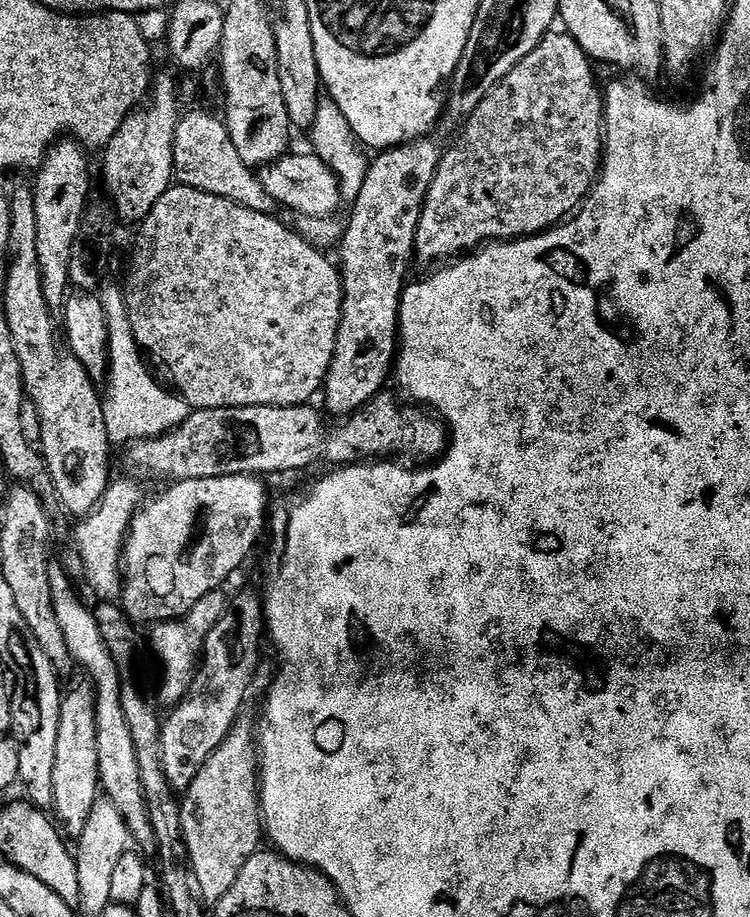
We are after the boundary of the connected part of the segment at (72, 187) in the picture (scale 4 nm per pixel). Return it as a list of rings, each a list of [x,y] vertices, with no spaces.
[[[60,138],[44,153],[44,162],[35,173],[36,184],[31,185],[34,194],[34,219],[38,221],[38,266],[42,274],[42,294],[54,310],[63,309],[70,295],[70,254],[84,225],[84,214],[89,207],[88,191],[92,188],[92,172],[88,169],[88,156],[83,144],[75,138]]]

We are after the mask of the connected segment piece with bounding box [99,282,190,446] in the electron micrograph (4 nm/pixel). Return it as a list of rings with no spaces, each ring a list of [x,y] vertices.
[[[111,282],[103,285],[99,293],[100,301],[104,304],[108,319],[108,363],[110,371],[106,377],[106,399],[104,413],[106,414],[106,434],[108,443],[113,446],[127,446],[138,440],[153,440],[156,436],[166,434],[176,428],[187,418],[190,405],[183,396],[175,391],[163,388],[150,373],[144,369],[140,361],[142,349],[136,343],[130,318],[126,310],[124,294],[119,283]]]

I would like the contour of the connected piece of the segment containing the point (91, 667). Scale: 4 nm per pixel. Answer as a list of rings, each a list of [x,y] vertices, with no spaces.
[[[56,562],[49,563],[50,568],[50,594],[54,598],[54,614],[58,614],[58,626],[62,626],[62,635],[66,637],[66,646],[72,655],[72,663],[77,669],[84,668],[84,672],[90,679],[96,683],[94,687],[94,699],[96,702],[96,737],[98,738],[98,770],[100,771],[100,787],[103,795],[111,800],[114,806],[122,814],[122,818],[128,827],[128,834],[133,845],[139,848],[139,851],[146,856],[155,855],[156,835],[154,826],[150,826],[150,814],[148,813],[148,803],[142,790],[142,778],[138,770],[138,753],[134,750],[134,738],[130,738],[130,726],[126,726],[126,713],[122,711],[122,698],[120,690],[122,687],[122,673],[102,634],[98,630],[96,613],[90,607],[84,608],[82,601],[76,597],[76,592],[72,589],[72,584],[68,581],[68,576],[64,573],[62,565]]]

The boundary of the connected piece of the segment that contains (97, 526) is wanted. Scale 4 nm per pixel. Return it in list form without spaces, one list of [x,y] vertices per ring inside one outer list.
[[[113,479],[95,510],[77,523],[80,525],[76,528],[76,552],[80,555],[80,564],[84,567],[89,586],[96,592],[112,592],[115,588],[117,591],[122,584],[124,540],[128,537],[132,519],[140,511],[145,499],[143,490],[136,485],[139,483],[135,479],[127,479]]]

